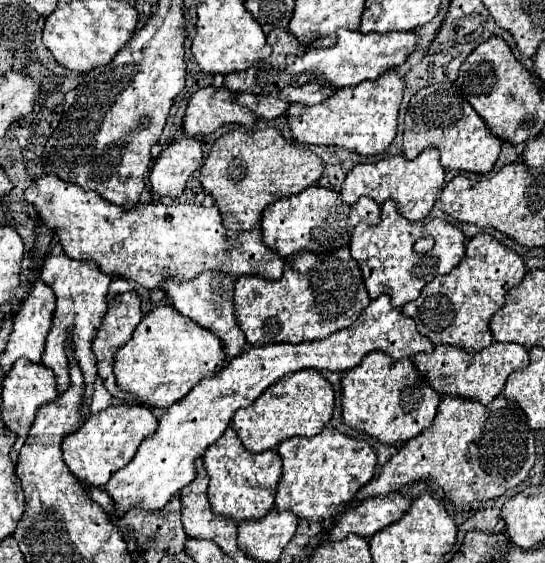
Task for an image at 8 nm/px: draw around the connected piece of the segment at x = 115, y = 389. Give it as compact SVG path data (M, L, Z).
M113 278L111 286L109 286L109 294L107 294L107 314L103 316L103 324L99 328L99 332L95 334L93 338L93 352L97 356L97 368L99 368L99 378L103 380L105 388L119 400L127 400L127 402L133 402L133 394L129 392L121 392L117 380L115 380L115 374L113 374L113 364L115 364L115 352L125 346L129 340L131 340L131 334L133 330L137 328L137 324L141 322L141 300L137 296L137 292L133 290L133 284L125 278Z

